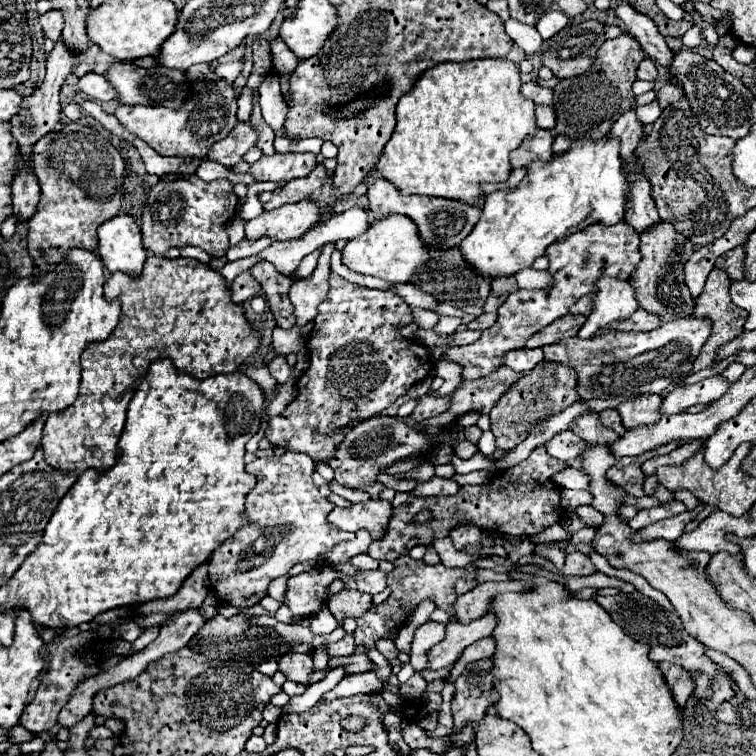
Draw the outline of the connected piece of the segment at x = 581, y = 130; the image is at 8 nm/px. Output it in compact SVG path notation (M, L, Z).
M620 34L618 38L614 40L606 40L602 46L600 46L600 52L590 68L590 74L580 74L576 78L566 78L566 80L560 80L556 86L554 86L554 112L556 112L556 128L554 132L558 136L566 136L566 138L584 138L584 140L600 140L604 138L612 124L618 120L618 116L622 116L622 112L628 112L636 106L634 102L634 92L632 92L632 84L636 80L636 68L638 64L642 62L644 58L644 52L638 44L638 40L634 40L632 36L628 34Z

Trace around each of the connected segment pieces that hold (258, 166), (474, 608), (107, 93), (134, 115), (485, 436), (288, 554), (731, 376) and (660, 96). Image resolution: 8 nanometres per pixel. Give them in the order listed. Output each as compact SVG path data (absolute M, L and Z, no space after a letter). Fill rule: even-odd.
M274 154L262 156L250 166L250 174L256 182L274 182L278 186L308 176L316 166L314 154Z
M510 580L510 582L482 582L474 590L462 594L454 602L456 616L462 624L468 624L480 616L484 616L490 610L490 602L502 594L502 592L528 592L532 590L534 584L526 584L520 580Z
M86 74L80 78L78 82L78 88L88 94L92 100L96 102L104 102L104 100L116 100L118 98L118 92L112 88L112 84L108 84L108 80L100 74Z
M198 64L188 70L188 80L192 84L192 96L186 100L186 104L180 110L170 110L164 106L128 106L120 104L114 112L114 116L120 120L120 124L142 138L150 148L154 148L160 156L182 156L182 158L206 158L208 148L216 142L222 140L234 126L236 126L236 98L234 98L234 88L228 86L224 80L216 78L214 70L210 64Z
M488 430L488 432L482 432L482 438L478 440L478 448L482 454L486 456L492 456L494 450L496 450L496 444L494 444L494 434Z
M288 450L284 456L256 458L246 464L246 472L258 478L256 488L246 498L246 514L252 522L226 540L208 562L214 594L220 602L238 610L256 606L266 598L268 584L284 576L292 566L314 560L338 542L354 538L352 532L328 524L327 516L335 506L321 496L318 486L312 482L314 462L306 454Z
M734 362L734 364L730 364L726 370L722 370L722 374L726 376L726 380L728 380L728 382L736 382L736 380L744 374L744 370L746 370L746 366L744 366L744 364Z
M664 84L658 92L656 92L656 100L660 104L660 108L666 108L674 102L678 102L682 98L682 88L678 84Z

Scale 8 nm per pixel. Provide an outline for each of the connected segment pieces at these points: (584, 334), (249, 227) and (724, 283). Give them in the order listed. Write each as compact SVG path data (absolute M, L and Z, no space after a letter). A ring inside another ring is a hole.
M604 276L596 282L592 306L592 314L586 318L584 326L578 332L580 338L592 338L612 320L624 320L638 310L632 284L628 284L628 280L616 280L612 276Z
M312 200L284 204L250 220L246 224L246 238L250 242L262 236L268 236L272 240L296 240L296 236L302 236L304 232L308 232L308 228L316 226L320 212L322 208Z
M714 268L714 270L710 272L710 276L708 276L708 280L706 280L706 286L704 286L704 292L702 292L694 302L696 302L696 306L694 306L694 316L696 316L696 318L706 318L706 320L710 320L710 322L712 322L712 332L710 332L710 338L706 340L704 348L700 350L700 354L698 354L698 358L696 358L696 364L692 366L692 372L690 372L690 374L698 372L698 370L702 370L702 368L708 368L708 366L714 362L714 358L716 358L716 348L722 346L722 344L726 344L726 342L730 342L730 340L732 340L734 336L738 336L740 332L744 332L744 322L746 322L746 312L744 312L742 308L736 308L736 306L732 304L732 300L730 300L730 280L728 280L726 272L722 272L722 270L718 270L718 268Z

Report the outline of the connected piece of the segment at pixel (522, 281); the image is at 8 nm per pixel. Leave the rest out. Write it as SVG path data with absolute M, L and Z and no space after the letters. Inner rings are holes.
M524 268L516 274L516 282L520 288L550 288L552 286L552 274L544 270L534 270L534 268Z

